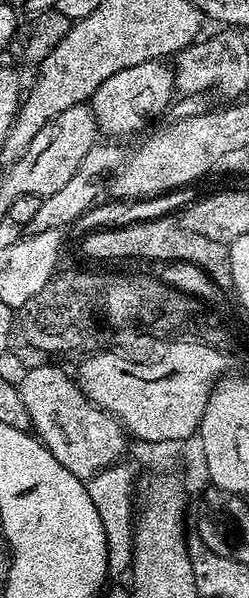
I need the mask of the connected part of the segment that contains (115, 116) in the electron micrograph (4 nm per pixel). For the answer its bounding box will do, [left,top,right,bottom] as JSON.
[90,61,176,138]

